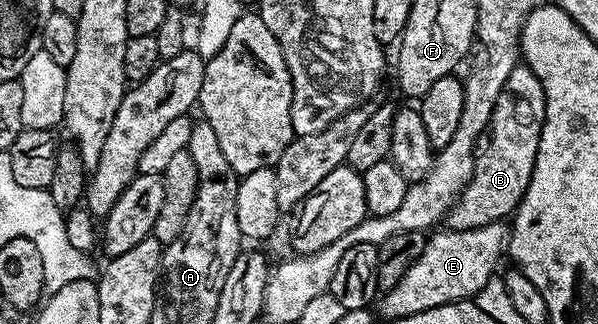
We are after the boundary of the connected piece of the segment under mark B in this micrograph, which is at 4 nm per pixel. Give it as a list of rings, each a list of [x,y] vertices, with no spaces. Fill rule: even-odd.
[[[518,65],[511,69],[507,82],[503,84],[503,93],[499,93],[499,101],[495,101],[487,135],[489,144],[485,152],[483,147],[476,156],[472,177],[447,212],[448,230],[477,229],[488,223],[508,220],[512,216],[531,181],[544,120],[543,85],[530,67]]]

